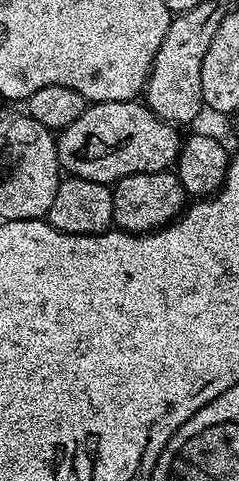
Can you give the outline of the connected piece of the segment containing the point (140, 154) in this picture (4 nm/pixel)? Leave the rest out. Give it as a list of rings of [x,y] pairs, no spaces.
[[[142,100],[97,101],[88,104],[85,115],[81,115],[77,123],[69,123],[69,127],[65,127],[58,134],[59,162],[72,177],[89,179],[93,183],[111,187],[129,175],[168,172],[179,160],[179,133],[176,126],[158,117]]]

